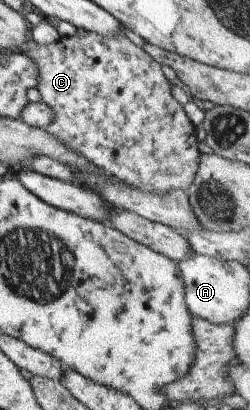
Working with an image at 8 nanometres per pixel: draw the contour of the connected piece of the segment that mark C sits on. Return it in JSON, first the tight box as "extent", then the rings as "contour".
{"extent":[22,31,201,195],"contour":[[[92,31],[79,32],[70,35],[69,37],[59,37],[58,41],[50,43],[50,45],[38,45],[38,43],[30,41],[29,45],[22,51],[30,59],[34,61],[36,69],[38,69],[38,81],[36,81],[36,89],[40,93],[41,102],[48,105],[54,113],[54,119],[52,123],[46,127],[46,133],[50,137],[56,139],[56,141],[62,144],[62,147],[66,145],[70,151],[82,155],[86,161],[90,161],[92,165],[100,168],[102,171],[110,173],[116,179],[120,179],[122,183],[130,185],[130,187],[136,187],[140,191],[152,191],[156,195],[164,195],[172,189],[180,189],[180,191],[186,192],[190,181],[194,179],[194,173],[196,172],[199,156],[201,155],[197,149],[197,141],[194,132],[194,126],[184,115],[182,106],[175,102],[170,94],[170,83],[164,77],[160,70],[160,65],[146,53],[142,48],[137,47],[130,42],[123,35],[116,35],[116,37],[102,37],[98,33],[92,33]]]}

